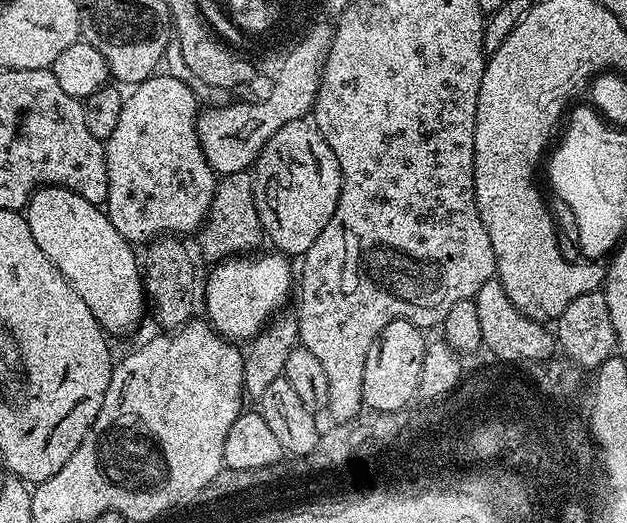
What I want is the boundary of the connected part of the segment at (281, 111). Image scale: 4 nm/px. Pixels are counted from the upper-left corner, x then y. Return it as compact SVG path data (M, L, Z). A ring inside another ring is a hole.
M319 24L316 31L309 34L307 44L304 44L300 56L288 61L288 67L284 74L281 74L281 79L272 83L273 95L266 102L237 102L234 106L213 106L210 110L202 109L198 113L197 135L199 136L199 144L203 148L203 156L210 168L213 169L214 174L224 176L249 170L263 152L267 140L271 140L271 136L275 136L275 132L279 132L279 128L283 128L283 124L300 122L312 111L313 101L317 95L319 80L321 79L321 63L325 60L325 54L329 51L332 39L333 26Z

